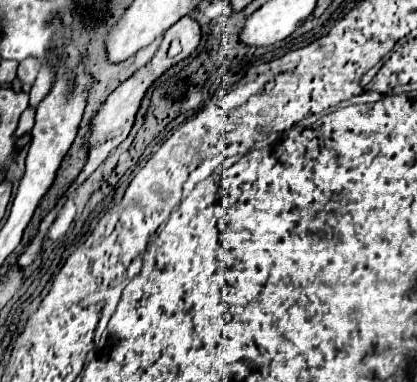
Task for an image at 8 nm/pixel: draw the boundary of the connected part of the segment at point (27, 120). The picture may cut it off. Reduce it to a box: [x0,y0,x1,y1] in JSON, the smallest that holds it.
[17,108,37,136]

